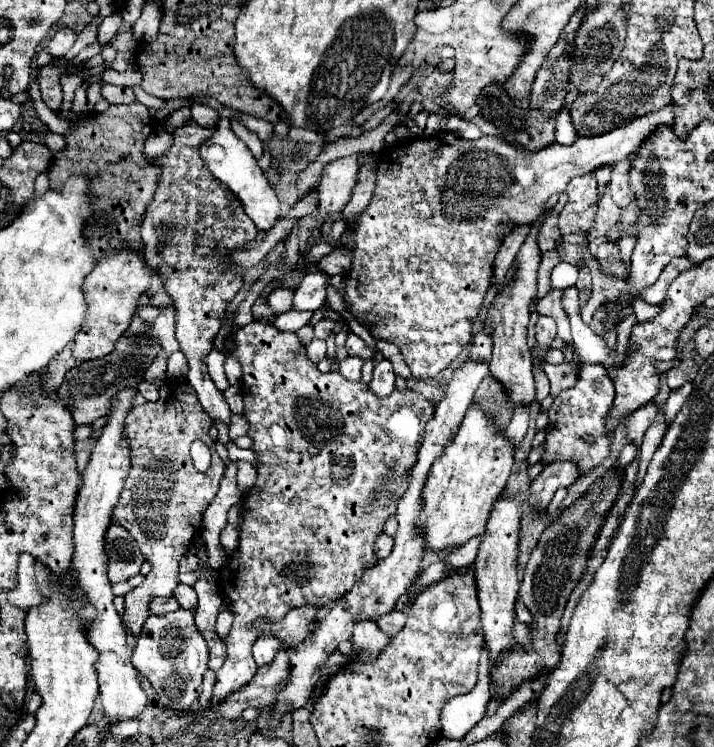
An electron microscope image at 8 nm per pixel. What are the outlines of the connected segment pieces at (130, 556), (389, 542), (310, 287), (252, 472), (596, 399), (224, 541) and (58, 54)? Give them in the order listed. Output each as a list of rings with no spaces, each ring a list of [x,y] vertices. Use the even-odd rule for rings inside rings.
[[[110,524],[104,536],[104,550],[108,556],[110,582],[126,582],[130,576],[140,572],[144,556],[126,528]]]
[[[380,534],[376,544],[374,544],[374,552],[376,552],[378,560],[386,558],[392,552],[392,548],[394,548],[394,538],[390,538],[388,534]]]
[[[324,272],[306,274],[300,286],[294,290],[292,310],[318,310],[326,302],[326,284],[328,276]]]
[[[238,462],[238,488],[242,492],[248,492],[254,482],[256,482],[256,468],[248,462]]]
[[[584,364],[578,376],[578,384],[558,398],[554,398],[552,408],[548,410],[548,424],[546,424],[546,440],[544,440],[544,466],[552,462],[570,460],[578,466],[580,474],[588,474],[596,466],[600,466],[608,454],[612,452],[614,434],[606,430],[606,420],[614,402],[614,384],[606,374],[604,366]],[[584,436],[592,436],[594,442],[586,442]]]
[[[230,524],[222,530],[222,534],[220,534],[220,544],[222,544],[222,548],[226,550],[226,554],[234,554],[236,552],[236,548],[238,548],[238,532],[236,532],[236,528],[232,528]]]
[[[64,26],[64,28],[60,28],[60,30],[50,38],[48,50],[52,52],[54,58],[62,58],[62,56],[72,48],[74,42],[76,42],[76,32],[74,32],[72,28]]]

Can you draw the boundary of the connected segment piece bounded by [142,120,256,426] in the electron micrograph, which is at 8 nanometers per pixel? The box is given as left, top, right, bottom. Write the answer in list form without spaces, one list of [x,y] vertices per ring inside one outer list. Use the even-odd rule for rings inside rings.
[[[192,120],[172,134],[174,144],[168,154],[154,160],[162,166],[162,176],[142,222],[142,242],[146,260],[156,272],[168,276],[166,292],[176,304],[176,340],[190,364],[188,382],[194,386],[210,420],[214,424],[222,422],[224,426],[230,426],[232,412],[224,394],[210,380],[204,358],[212,350],[212,338],[220,330],[220,318],[226,312],[228,302],[244,280],[244,274],[230,270],[226,258],[234,248],[244,246],[244,242],[256,236],[256,226],[246,216],[238,196],[212,176],[198,154],[200,144],[212,132],[214,128],[202,128]]]

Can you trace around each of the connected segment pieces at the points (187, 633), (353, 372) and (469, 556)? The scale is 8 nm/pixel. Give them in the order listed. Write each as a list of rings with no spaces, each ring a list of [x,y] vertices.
[[[178,608],[162,616],[150,616],[138,636],[132,664],[158,690],[170,710],[190,710],[202,692],[202,674],[208,668],[208,646],[194,622],[196,610]]]
[[[348,356],[344,362],[340,362],[340,374],[346,378],[346,380],[352,380],[352,382],[360,382],[362,378],[362,360],[360,358],[352,358]]]
[[[480,538],[468,540],[464,544],[464,548],[454,548],[454,552],[450,552],[448,558],[446,558],[446,562],[450,562],[452,566],[468,566],[468,564],[474,562],[478,546],[480,546]]]

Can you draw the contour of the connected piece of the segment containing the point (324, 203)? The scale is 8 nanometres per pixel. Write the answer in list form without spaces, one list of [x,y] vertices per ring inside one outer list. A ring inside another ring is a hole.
[[[356,156],[334,160],[324,168],[322,180],[318,184],[320,192],[318,218],[322,222],[326,222],[332,214],[344,210],[352,196],[352,188],[356,186],[356,174],[358,174]]]

